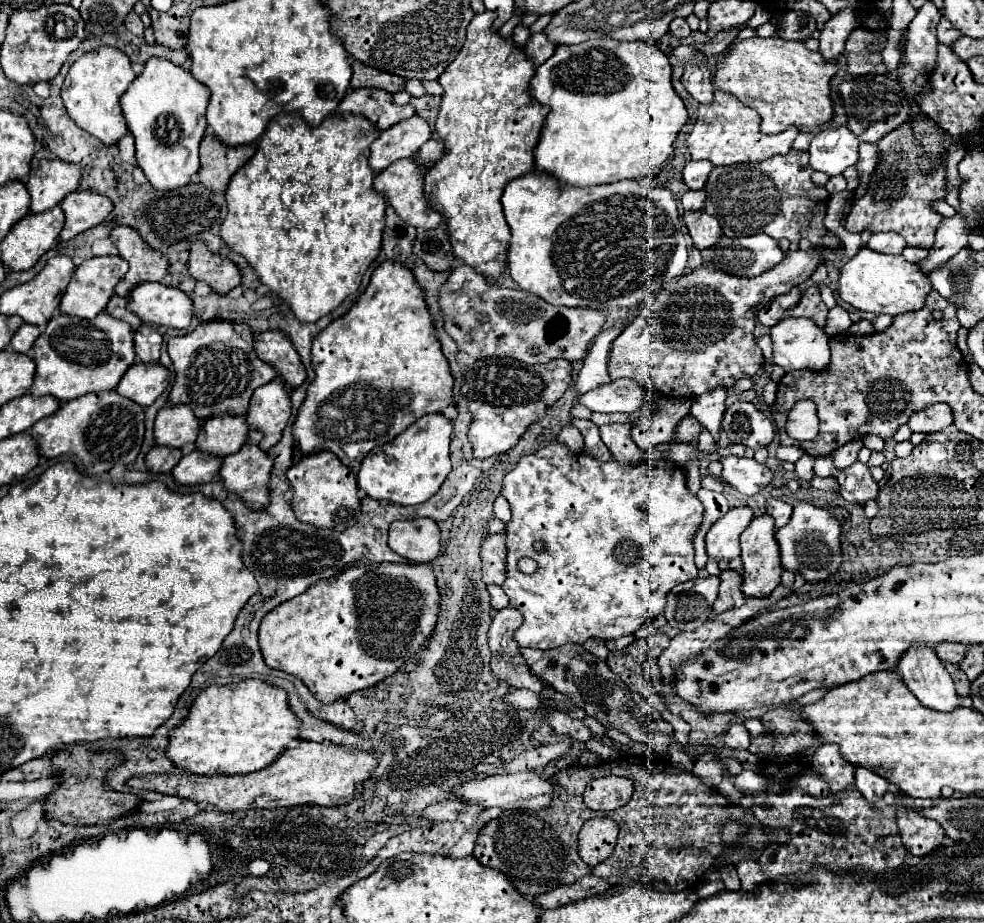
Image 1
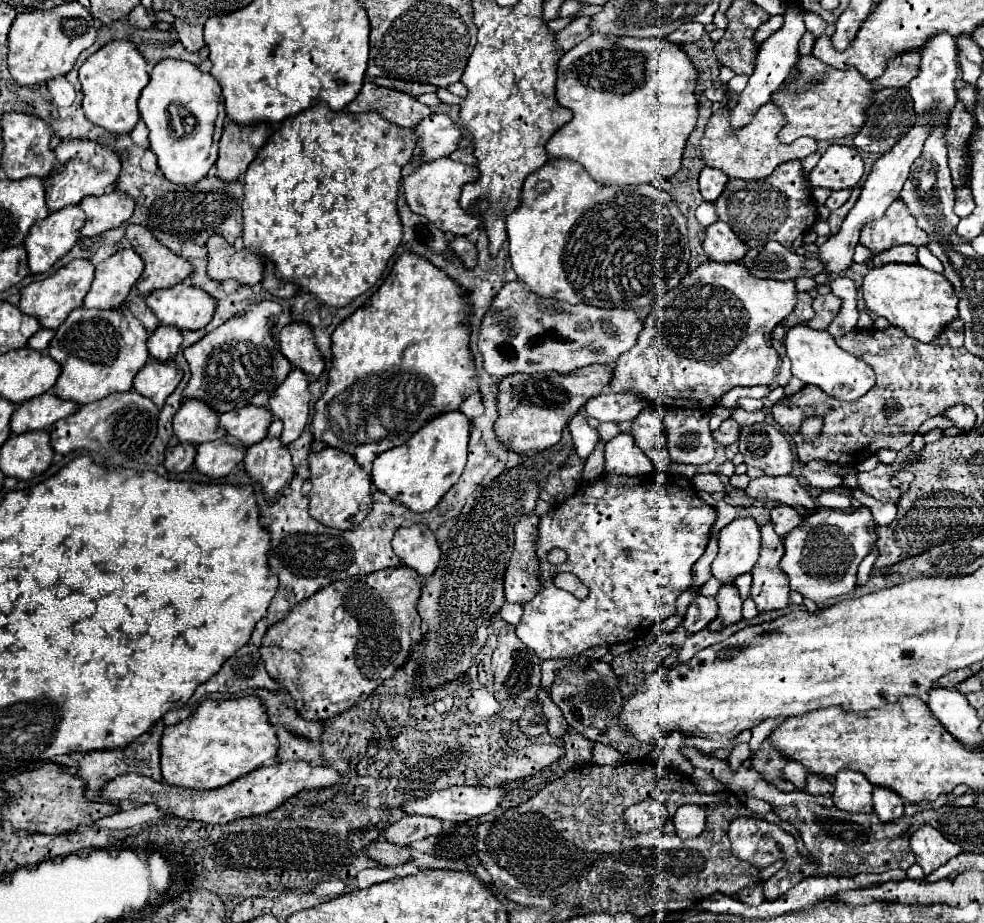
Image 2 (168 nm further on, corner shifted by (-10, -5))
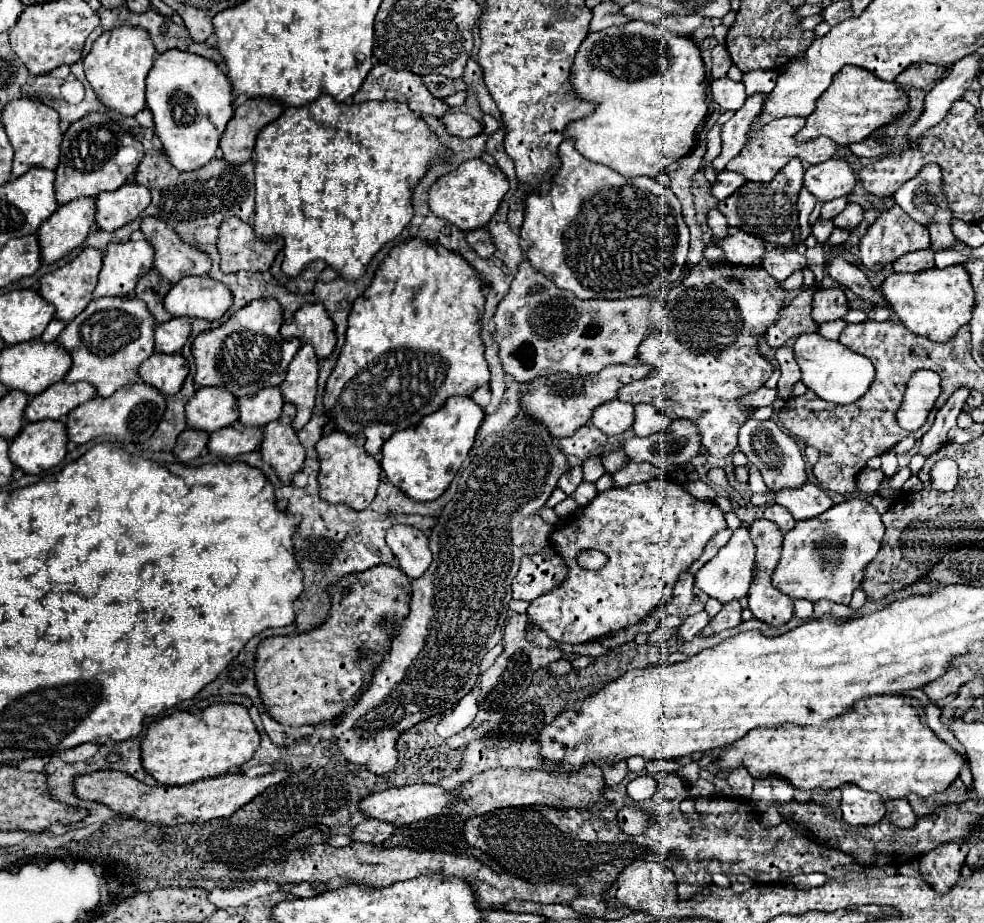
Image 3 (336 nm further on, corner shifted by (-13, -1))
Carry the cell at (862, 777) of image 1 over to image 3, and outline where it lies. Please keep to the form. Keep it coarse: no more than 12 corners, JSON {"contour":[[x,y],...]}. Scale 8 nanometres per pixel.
{"contour":[[885,800],[887,818],[897,828],[917,820],[907,800]]}

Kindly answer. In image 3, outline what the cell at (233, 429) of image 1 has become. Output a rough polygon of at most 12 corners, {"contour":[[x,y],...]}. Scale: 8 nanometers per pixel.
{"contour":[[279,388],[239,398],[239,422],[267,426],[281,416]]}

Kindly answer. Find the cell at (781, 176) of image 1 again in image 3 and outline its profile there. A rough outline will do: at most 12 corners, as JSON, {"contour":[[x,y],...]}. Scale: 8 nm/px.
{"contour":[[803,164],[719,202],[729,226],[793,246]]}

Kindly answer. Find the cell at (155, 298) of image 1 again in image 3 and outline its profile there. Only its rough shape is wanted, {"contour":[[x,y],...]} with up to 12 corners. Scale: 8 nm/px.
{"contour":[[187,276],[165,296],[175,318],[221,320],[233,298],[209,276]]}

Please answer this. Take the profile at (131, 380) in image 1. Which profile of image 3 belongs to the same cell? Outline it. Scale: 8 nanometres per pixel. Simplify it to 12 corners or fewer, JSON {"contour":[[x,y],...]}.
{"contour":[[153,354],[141,380],[163,396],[177,394],[187,372],[179,354]]}

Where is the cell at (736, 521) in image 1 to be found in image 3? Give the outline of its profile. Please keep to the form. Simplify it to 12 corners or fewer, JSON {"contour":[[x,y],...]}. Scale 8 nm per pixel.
{"contour":[[741,524],[695,574],[723,604],[749,592],[755,544]]}

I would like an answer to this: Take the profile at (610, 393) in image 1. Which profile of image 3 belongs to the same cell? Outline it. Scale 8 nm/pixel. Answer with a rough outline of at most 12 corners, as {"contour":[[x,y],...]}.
{"contour":[[615,398],[593,410],[591,424],[607,436],[633,424],[633,404]]}

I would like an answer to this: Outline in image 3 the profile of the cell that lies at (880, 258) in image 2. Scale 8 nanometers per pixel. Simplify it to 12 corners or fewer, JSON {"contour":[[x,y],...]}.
{"contour":[[915,250],[893,262],[895,272],[933,268],[933,250]]}

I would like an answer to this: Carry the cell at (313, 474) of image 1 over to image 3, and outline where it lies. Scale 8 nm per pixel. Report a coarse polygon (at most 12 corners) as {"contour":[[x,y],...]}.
{"contour":[[345,432],[317,442],[319,496],[365,510],[379,460]]}

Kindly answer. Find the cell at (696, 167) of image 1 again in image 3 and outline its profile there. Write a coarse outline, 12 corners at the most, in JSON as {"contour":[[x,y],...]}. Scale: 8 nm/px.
{"contour":[[717,172],[711,194],[717,200],[731,196],[745,178],[741,174]]}

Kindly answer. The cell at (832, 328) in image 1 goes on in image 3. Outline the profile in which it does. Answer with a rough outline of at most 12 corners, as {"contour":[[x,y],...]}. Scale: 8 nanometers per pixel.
{"contour":[[835,320],[819,326],[819,334],[837,340],[847,326],[845,320]]}

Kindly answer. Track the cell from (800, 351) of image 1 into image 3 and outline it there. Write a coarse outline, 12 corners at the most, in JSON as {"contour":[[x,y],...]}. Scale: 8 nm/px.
{"contour":[[819,332],[797,336],[803,384],[851,404],[875,380],[869,358]]}

